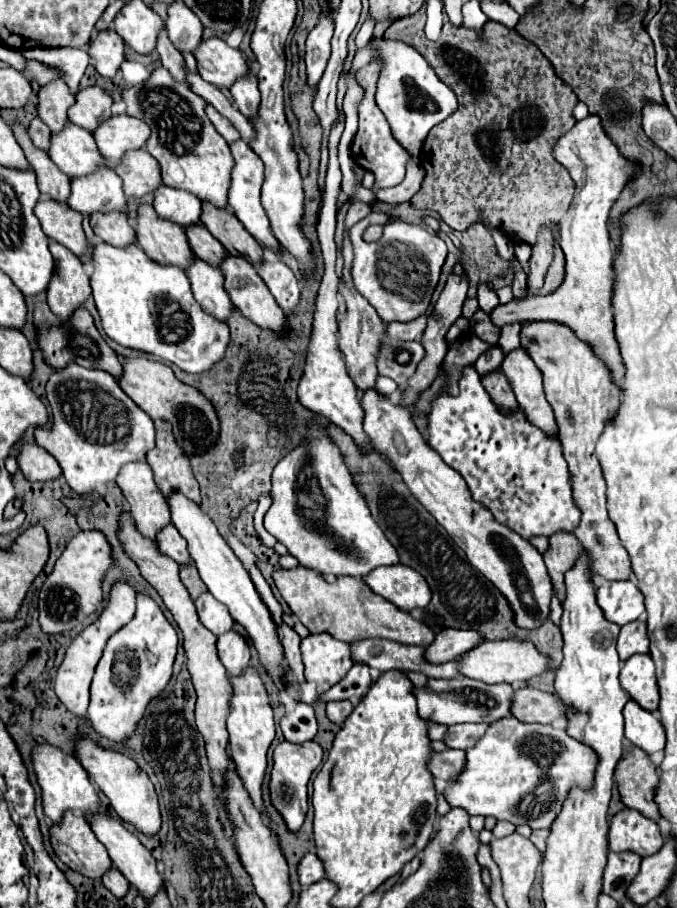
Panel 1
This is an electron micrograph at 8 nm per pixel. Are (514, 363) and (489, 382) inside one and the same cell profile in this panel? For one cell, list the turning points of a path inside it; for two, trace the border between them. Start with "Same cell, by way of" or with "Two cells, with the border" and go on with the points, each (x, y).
Two cells, with the border (501, 370), (506, 379), (509, 379), (508, 383), (512, 386), (512, 391), (518, 400), (520, 410)

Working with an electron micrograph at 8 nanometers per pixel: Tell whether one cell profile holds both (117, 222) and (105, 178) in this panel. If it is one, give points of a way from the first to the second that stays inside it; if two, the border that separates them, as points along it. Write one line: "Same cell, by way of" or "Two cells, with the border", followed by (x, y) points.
Two cells, with the border (90, 215), (92, 213), (95, 213), (96, 211), (101, 211), (104, 213), (116, 211), (125, 212)

